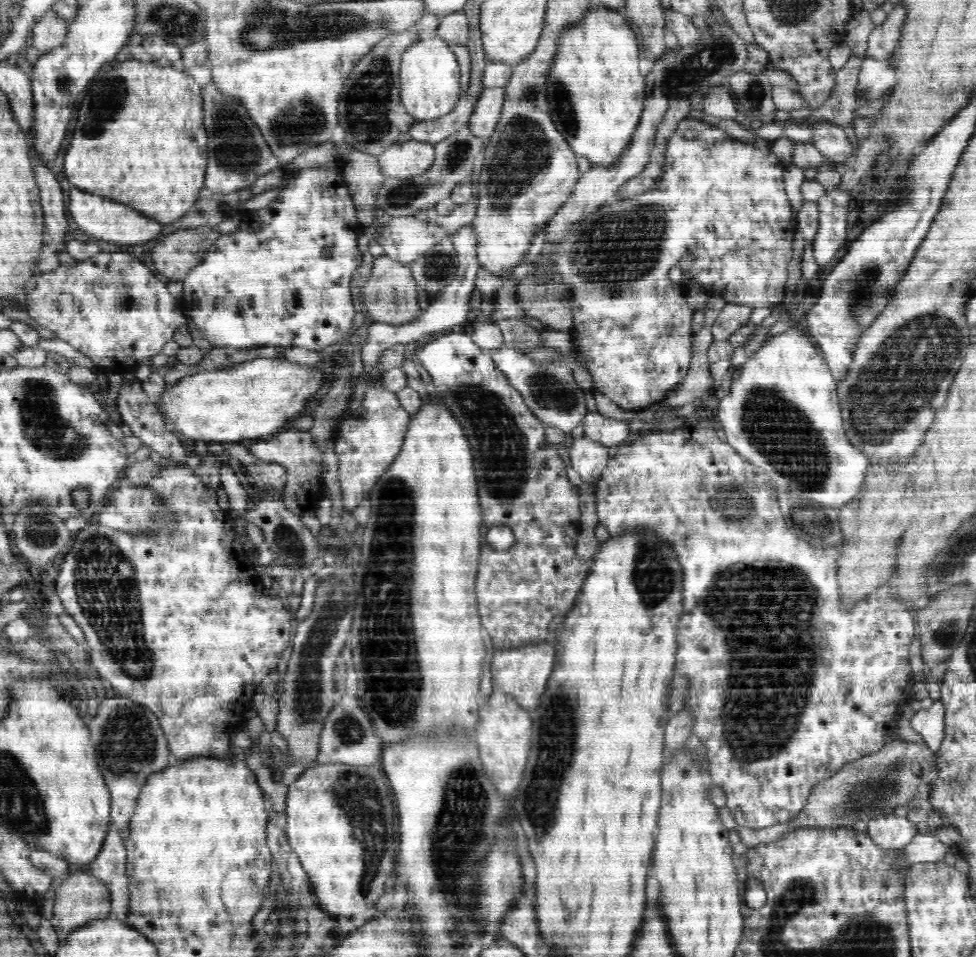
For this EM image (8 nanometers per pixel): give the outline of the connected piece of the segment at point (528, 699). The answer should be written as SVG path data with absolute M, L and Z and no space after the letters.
M541 641L538 644L528 644L520 648L495 649L494 657L492 657L492 668L488 672L492 675L495 689L504 694L510 694L520 708L526 708L532 713L544 694L555 662L554 644L550 645Z

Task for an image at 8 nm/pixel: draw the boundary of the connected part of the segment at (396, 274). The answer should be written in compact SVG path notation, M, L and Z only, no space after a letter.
M385 254L374 258L369 281L362 287L367 315L376 323L399 325L414 322L424 314L418 305L418 288L416 286L416 281L412 277L408 265L392 260Z

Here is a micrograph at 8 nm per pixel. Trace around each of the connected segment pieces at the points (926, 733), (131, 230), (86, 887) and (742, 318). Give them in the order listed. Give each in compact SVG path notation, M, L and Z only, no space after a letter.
M936 700L929 709L920 709L915 712L915 716L910 721L910 726L918 734L922 735L924 744L933 753L940 750L942 738L945 731L945 708L941 700Z
M72 186L70 194L70 207L68 211L72 215L74 222L82 231L94 238L116 242L116 244L140 244L156 238L160 234L160 224L154 222L152 218L146 218L128 206L122 206L120 202L106 200L96 193L88 193L84 190L76 189Z
M90 871L70 872L67 879L55 890L55 903L53 906L53 917L50 920L51 925L56 930L60 940L66 940L66 936L75 928L84 926L86 923L96 919L111 916L110 889L106 883L92 877Z
M725 304L722 310L719 310L718 319L711 326L711 333L714 340L729 340L730 336L750 322L752 307L746 304Z

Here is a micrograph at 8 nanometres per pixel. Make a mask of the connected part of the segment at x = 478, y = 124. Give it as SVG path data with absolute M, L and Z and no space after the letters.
M504 87L484 88L467 123L471 133L481 138L486 145L500 120L503 102Z

